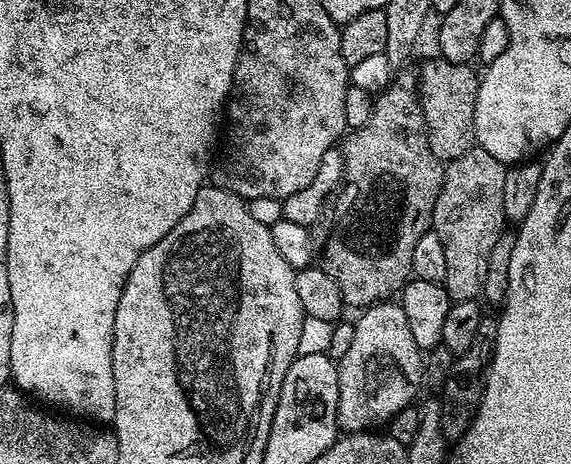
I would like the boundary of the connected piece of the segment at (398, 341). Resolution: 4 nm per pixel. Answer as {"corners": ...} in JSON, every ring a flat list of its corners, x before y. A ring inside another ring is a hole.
{"corners":[[393,299,378,301,376,305,368,306,362,313,365,314,355,321,355,335,351,339,351,347,347,350,347,355,339,359,337,366,339,375,337,423,345,433,363,433,388,426,396,413,418,400,417,392,421,389,423,350,417,346,411,335,411,327,407,323,407,315,401,304]]}

